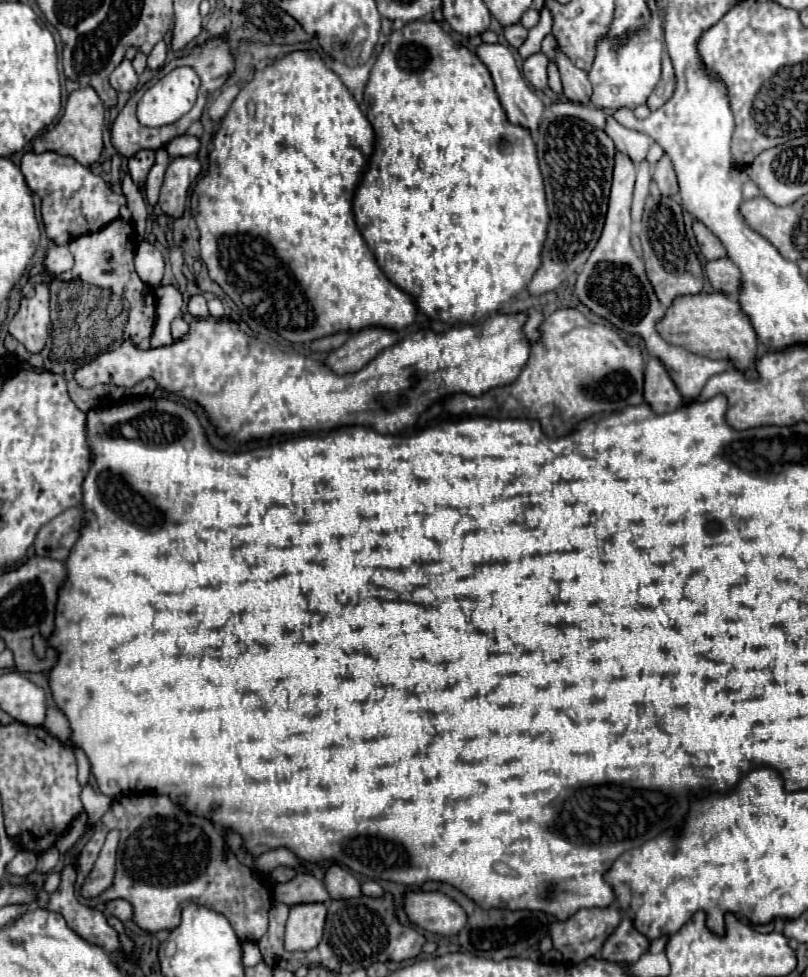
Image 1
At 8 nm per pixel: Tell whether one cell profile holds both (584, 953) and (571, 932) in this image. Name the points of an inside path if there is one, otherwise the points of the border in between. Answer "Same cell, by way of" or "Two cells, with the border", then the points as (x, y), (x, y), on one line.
Same cell, by way of (576, 943)

